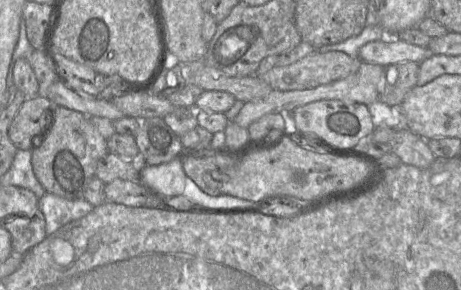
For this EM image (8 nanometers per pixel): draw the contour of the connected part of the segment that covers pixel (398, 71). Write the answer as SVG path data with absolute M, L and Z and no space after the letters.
M399 62L384 67L379 101L390 107L399 107L413 87L417 86L419 63Z

